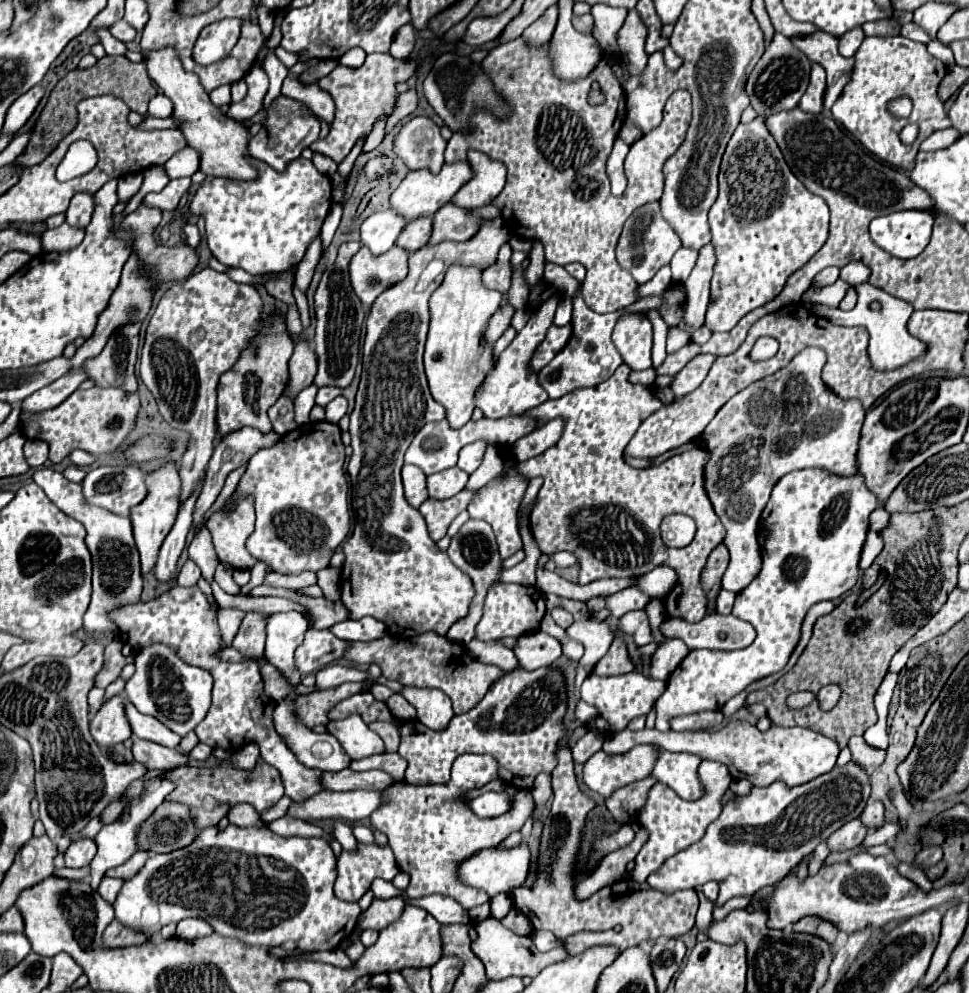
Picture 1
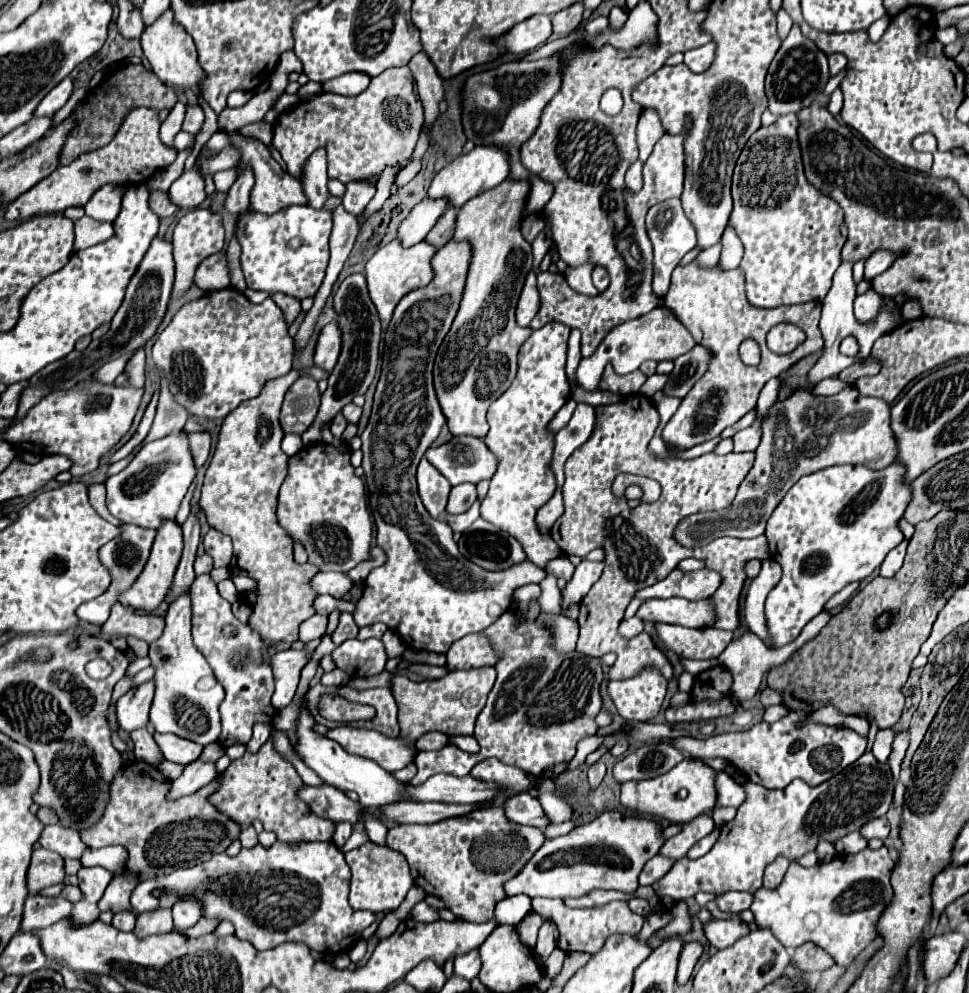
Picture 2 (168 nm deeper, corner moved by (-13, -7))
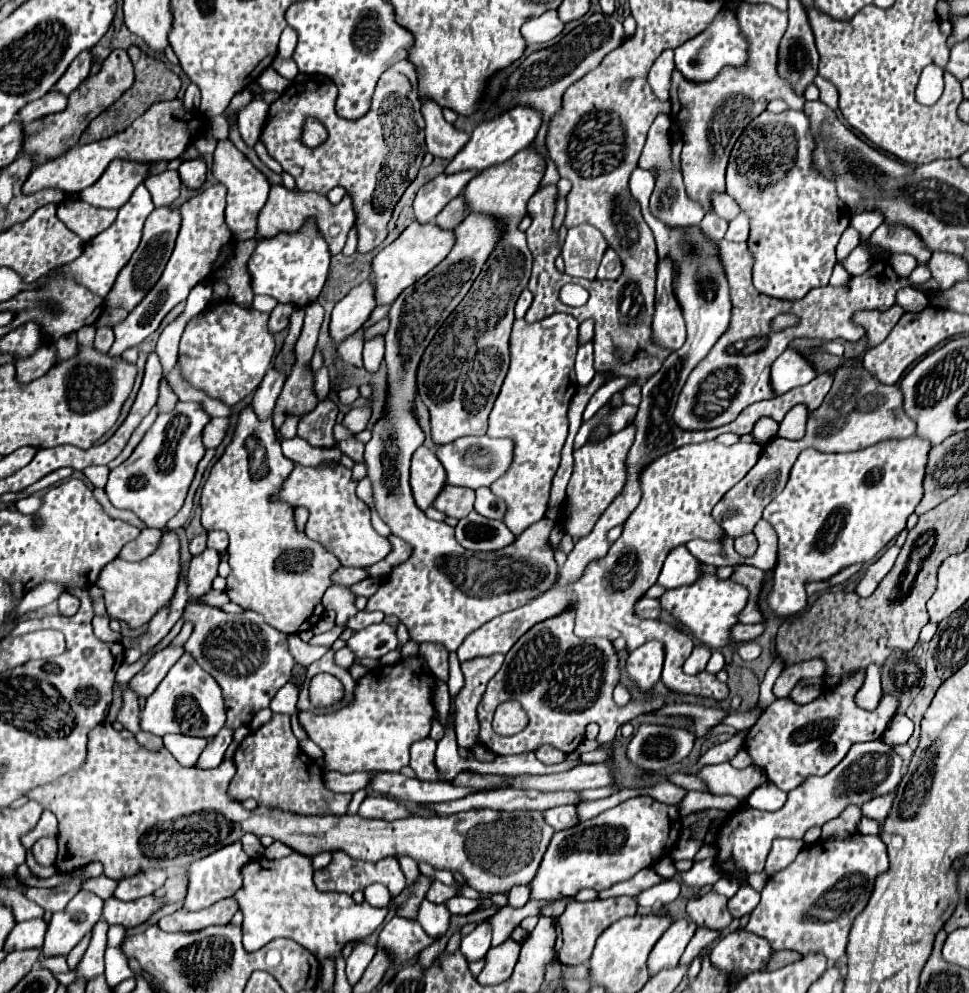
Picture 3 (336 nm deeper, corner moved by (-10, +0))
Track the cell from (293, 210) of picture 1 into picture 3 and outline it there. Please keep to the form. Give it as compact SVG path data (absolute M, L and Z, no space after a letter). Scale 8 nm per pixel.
M308 217L296 233L278 233L276 237L260 239L248 261L254 293L266 293L280 303L296 303L296 307L312 303L320 295L328 267L330 249L328 243L324 243L314 217Z

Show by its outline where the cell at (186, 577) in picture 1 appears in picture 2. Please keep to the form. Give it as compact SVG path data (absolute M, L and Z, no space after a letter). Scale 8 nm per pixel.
M209 554L197 556L197 560L195 560L195 572L197 572L197 574L207 574L207 572L211 572L211 570L213 570L213 560L211 560L211 556L209 556Z

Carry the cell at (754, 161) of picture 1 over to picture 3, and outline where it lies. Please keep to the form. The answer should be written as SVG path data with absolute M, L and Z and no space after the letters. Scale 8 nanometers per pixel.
M764 111L752 123L748 123L730 153L726 171L726 193L736 197L742 213L746 213L750 219L748 249L754 255L752 281L754 287L768 297L798 299L814 287L828 285L828 279L836 265L834 249L844 229L850 225L850 209L838 197L834 183L826 181L812 167L812 143L814 139L804 111Z

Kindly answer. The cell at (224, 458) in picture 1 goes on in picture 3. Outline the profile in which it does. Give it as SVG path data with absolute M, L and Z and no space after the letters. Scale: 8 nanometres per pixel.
M208 531L208 547L216 551L226 551L228 547L228 535L224 531Z

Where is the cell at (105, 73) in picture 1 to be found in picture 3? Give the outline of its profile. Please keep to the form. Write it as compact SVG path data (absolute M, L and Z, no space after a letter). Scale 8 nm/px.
M130 47L128 55L134 63L134 71L136 71L136 79L134 85L114 103L110 105L104 113L100 113L96 119L90 121L90 125L86 127L86 131L80 135L78 145L86 145L86 143L94 143L106 137L112 137L120 131L124 131L136 117L140 117L148 105L152 105L154 101L168 101L168 99L176 99L176 93L180 91L180 79L178 75L174 75L162 61L148 57L146 53L142 53L138 47Z

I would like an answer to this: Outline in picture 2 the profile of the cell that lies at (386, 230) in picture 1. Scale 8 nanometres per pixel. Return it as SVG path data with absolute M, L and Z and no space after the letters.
M425 198L425 200L421 200L411 210L411 214L403 220L403 224L399 226L397 236L401 238L403 246L409 248L409 246L415 246L415 244L423 242L425 236L429 234L429 230L439 220L439 216L447 210L447 206L449 206L447 198L437 198L437 200Z

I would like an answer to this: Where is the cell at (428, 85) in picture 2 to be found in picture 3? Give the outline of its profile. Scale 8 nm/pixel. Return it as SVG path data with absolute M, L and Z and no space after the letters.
M422 97L422 115L426 121L426 147L434 157L452 159L470 139L468 133L456 131L444 119L442 107L428 97Z

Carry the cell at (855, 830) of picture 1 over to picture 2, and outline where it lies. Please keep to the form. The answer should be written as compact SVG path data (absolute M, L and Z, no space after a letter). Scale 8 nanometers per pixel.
M881 816L881 818L869 820L867 824L863 824L861 834L863 834L867 840L871 840L871 838L881 838L881 840L885 840L885 838L889 836L889 822L887 822L887 818Z

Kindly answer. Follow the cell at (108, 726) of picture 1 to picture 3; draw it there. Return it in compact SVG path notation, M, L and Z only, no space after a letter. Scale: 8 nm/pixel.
M166 647L166 649L158 651L146 663L146 667L128 681L126 689L132 689L132 693L136 693L136 697L146 699L148 695L154 693L154 689L160 685L160 681L166 677L170 667L180 659L182 653L184 653L184 647Z

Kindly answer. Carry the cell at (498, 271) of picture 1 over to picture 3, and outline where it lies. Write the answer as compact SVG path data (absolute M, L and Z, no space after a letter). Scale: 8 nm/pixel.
M524 289L522 295L520 295L520 299L518 299L518 303L516 303L516 317L518 317L518 319L522 319L522 317L526 315L526 311L528 311L530 305L532 305L532 301L534 301L534 295L532 295L528 289Z

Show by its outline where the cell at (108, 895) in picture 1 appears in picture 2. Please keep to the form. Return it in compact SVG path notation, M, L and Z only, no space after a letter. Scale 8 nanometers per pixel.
M119 912L113 916L113 926L121 932L133 932L135 916L131 916L131 912Z

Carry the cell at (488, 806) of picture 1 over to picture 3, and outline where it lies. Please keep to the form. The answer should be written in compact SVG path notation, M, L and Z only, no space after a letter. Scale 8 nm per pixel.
M560 805L560 807L546 809L542 813L544 813L544 821L552 825L556 831L576 825L576 805Z

